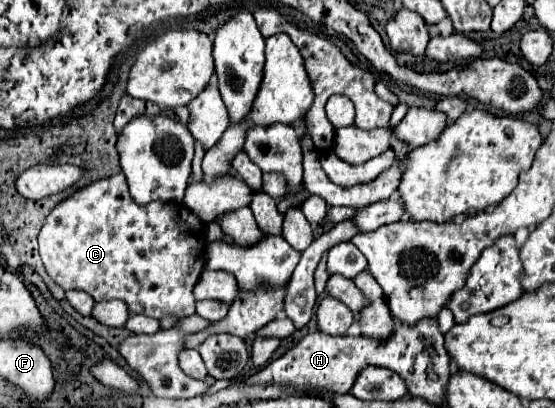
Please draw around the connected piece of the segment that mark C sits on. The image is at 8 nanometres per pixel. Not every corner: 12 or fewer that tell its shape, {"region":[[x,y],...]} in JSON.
{"region":[[124,173],[44,219],[46,273],[154,319],[194,315],[206,223]]}

